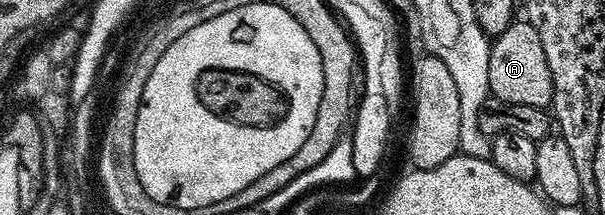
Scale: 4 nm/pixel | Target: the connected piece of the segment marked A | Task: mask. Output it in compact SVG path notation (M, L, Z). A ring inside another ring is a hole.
M529 21L512 22L504 33L493 36L488 57L488 85L491 96L500 101L508 101L512 105L550 107L554 92L552 73L548 70L548 57L544 57L540 33L536 33Z

